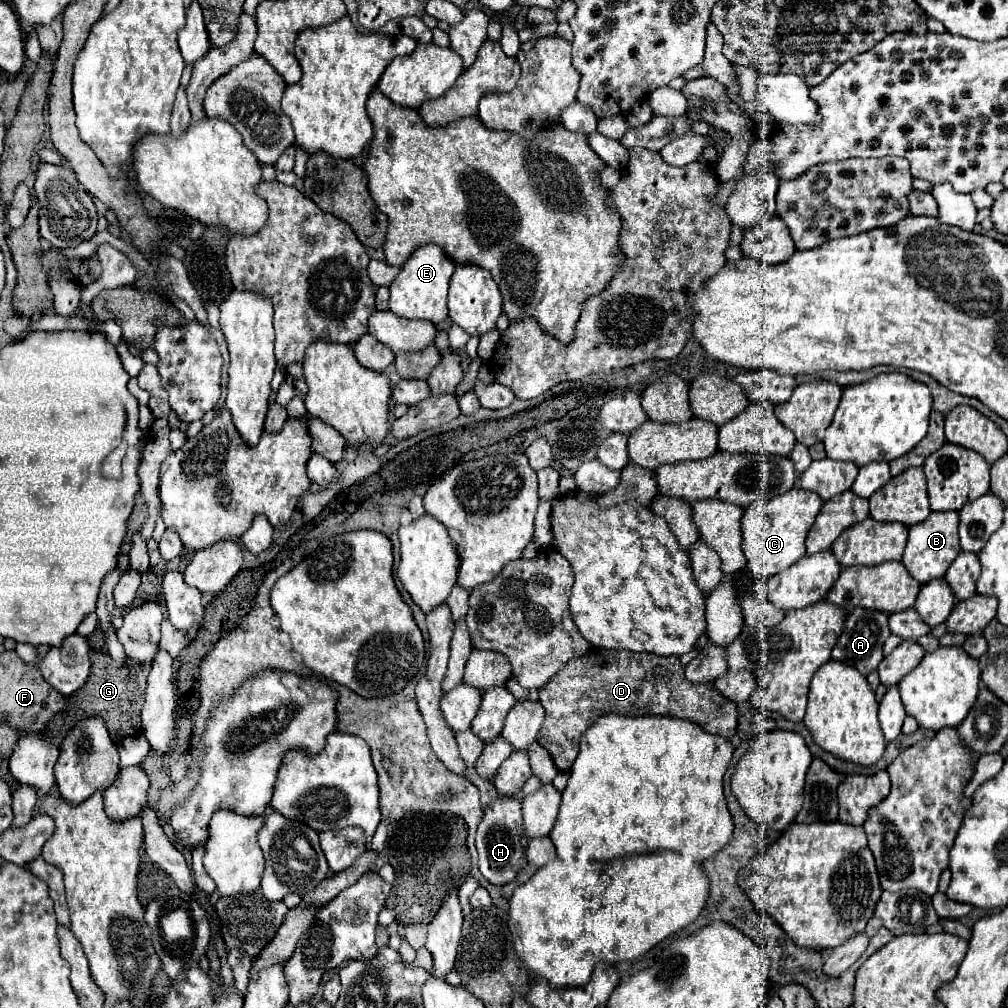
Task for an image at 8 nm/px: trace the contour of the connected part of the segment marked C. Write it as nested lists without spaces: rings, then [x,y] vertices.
[[[792,488],[782,496],[768,500],[766,504],[752,502],[742,516],[742,548],[746,556],[746,568],[755,579],[768,580],[784,568],[798,562],[806,550],[804,540],[812,528],[822,500],[814,492]]]

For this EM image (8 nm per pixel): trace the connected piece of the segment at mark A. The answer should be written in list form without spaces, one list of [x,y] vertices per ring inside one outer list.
[[[854,608],[848,614],[848,618],[844,622],[844,632],[840,634],[840,640],[836,642],[836,646],[832,650],[832,660],[842,662],[844,666],[852,666],[862,676],[868,676],[872,670],[876,670],[876,666],[884,658],[882,646],[884,646],[888,636],[890,636],[888,614],[878,612],[878,610],[868,610],[868,608]]]

